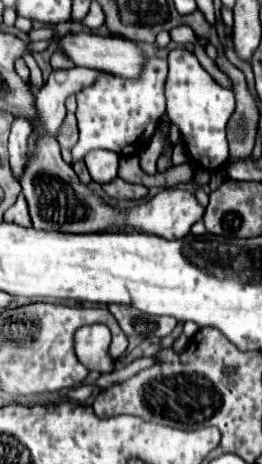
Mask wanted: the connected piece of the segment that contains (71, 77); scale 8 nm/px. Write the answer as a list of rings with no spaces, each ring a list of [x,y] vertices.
[[[74,67],[74,69],[62,69],[52,71],[44,87],[36,93],[36,123],[44,127],[44,133],[50,137],[58,137],[58,131],[64,123],[64,101],[68,95],[82,91],[86,85],[94,83],[94,77],[98,77],[100,71],[86,69],[86,67]]]

